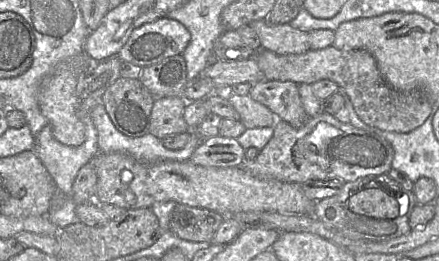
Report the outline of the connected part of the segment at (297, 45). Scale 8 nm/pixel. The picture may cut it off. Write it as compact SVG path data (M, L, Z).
M266 19L250 24L259 36L261 49L279 55L302 54L310 50L309 32L288 24L272 24Z

